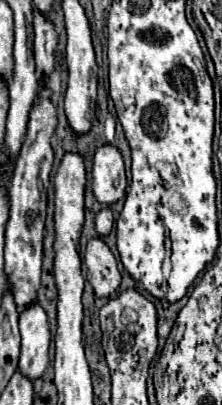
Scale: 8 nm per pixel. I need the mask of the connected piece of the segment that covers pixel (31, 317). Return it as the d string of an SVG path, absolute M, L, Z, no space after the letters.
M38 301L24 307L20 313L20 335L22 353L18 369L28 379L38 379L48 367L48 347L50 347L50 325L48 315Z

